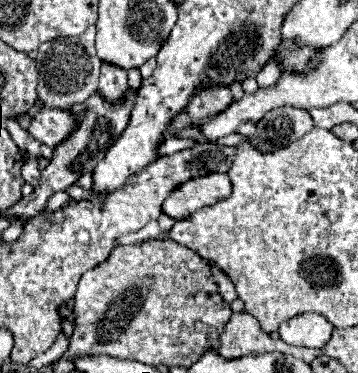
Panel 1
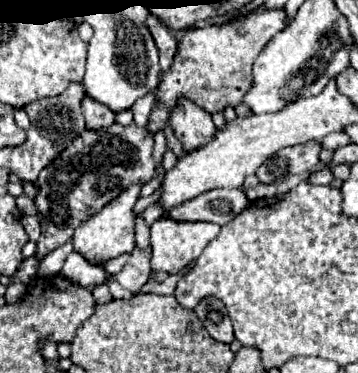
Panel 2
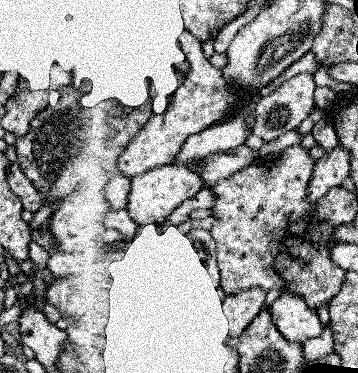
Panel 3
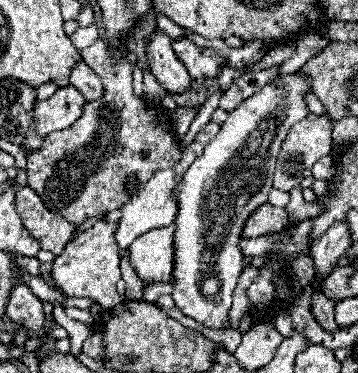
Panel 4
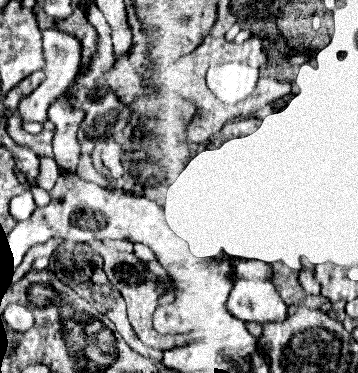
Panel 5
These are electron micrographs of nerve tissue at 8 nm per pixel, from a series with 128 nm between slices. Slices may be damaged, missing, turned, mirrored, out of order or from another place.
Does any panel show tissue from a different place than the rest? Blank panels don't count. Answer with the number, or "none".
5

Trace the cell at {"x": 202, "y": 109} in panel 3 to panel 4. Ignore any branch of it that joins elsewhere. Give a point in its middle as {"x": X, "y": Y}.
{"x": 157, "y": 207}

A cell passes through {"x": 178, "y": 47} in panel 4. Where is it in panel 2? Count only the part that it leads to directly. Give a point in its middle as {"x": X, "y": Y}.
{"x": 213, "y": 67}

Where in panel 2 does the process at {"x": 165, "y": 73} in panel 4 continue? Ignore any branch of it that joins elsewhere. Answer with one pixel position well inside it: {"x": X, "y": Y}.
{"x": 195, "y": 128}

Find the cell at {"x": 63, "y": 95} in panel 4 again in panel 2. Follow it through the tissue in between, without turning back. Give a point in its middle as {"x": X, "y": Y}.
{"x": 54, "y": 124}

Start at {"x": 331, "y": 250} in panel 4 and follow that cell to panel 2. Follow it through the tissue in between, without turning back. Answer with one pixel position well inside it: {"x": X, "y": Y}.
{"x": 357, "y": 192}

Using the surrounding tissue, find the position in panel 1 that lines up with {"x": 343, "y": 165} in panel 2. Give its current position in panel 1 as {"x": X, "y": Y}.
{"x": 354, "y": 122}

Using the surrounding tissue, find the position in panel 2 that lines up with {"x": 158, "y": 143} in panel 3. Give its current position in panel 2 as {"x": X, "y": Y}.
{"x": 170, "y": 191}

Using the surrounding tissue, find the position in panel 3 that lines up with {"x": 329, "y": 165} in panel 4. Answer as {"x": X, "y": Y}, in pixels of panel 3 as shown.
{"x": 316, "y": 114}

